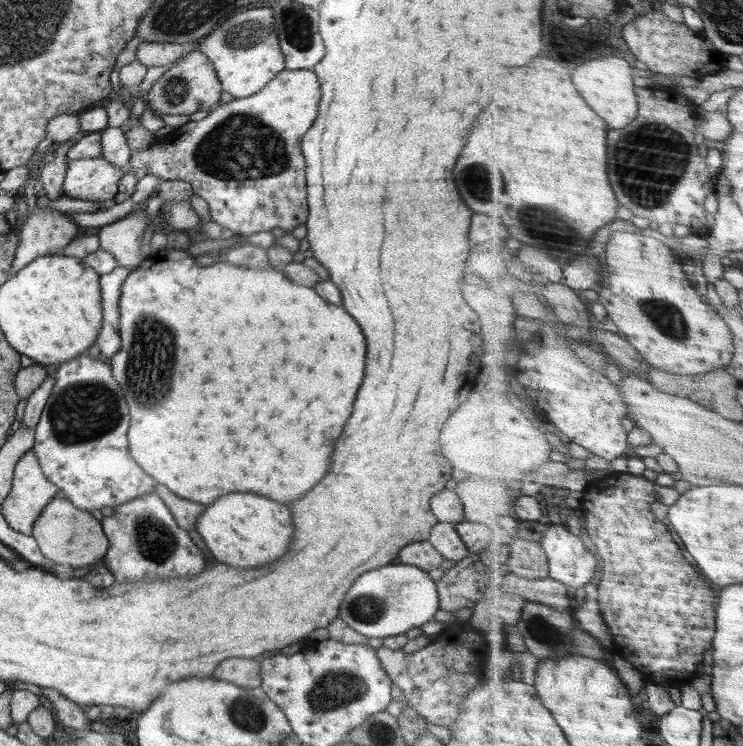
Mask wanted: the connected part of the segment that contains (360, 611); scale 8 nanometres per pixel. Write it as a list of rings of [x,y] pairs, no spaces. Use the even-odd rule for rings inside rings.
[[[406,564],[386,565],[364,572],[340,605],[339,617],[364,637],[384,639],[419,628],[434,619],[439,609],[436,583],[428,572]]]

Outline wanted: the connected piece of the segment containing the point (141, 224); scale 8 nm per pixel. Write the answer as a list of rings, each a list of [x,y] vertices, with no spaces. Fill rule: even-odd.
[[[144,210],[131,212],[126,217],[100,227],[96,234],[99,238],[99,248],[114,254],[118,266],[134,272],[146,256],[142,253],[142,239],[146,226],[152,223]]]

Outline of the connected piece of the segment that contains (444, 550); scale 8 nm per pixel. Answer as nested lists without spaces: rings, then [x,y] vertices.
[[[437,522],[430,530],[427,542],[430,542],[444,559],[459,561],[470,554],[464,542],[456,533],[454,525],[448,522]]]

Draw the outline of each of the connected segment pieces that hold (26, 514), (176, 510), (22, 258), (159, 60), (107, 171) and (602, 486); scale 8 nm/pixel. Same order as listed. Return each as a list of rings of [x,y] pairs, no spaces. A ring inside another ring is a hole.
[[[31,449],[24,453],[22,458],[16,462],[11,489],[8,495],[6,495],[6,499],[1,503],[1,512],[6,523],[15,532],[20,532],[25,536],[32,536],[33,525],[36,523],[36,520],[38,520],[44,508],[50,503],[50,500],[58,494],[60,494],[58,488],[44,476],[38,458],[36,458],[36,454]]]
[[[160,483],[154,486],[153,492],[164,501],[166,507],[170,509],[174,521],[180,528],[186,531],[195,529],[197,517],[205,508],[205,506],[200,504],[200,501],[196,502],[176,496],[175,492]]]
[[[35,205],[30,215],[23,215],[19,218],[19,224],[15,230],[19,241],[15,258],[12,262],[11,275],[16,274],[16,272],[38,257],[64,255],[64,247],[78,234],[80,226],[66,213],[52,208],[40,208],[38,205]]]
[[[142,42],[136,52],[136,61],[144,67],[154,68],[177,63],[188,47],[180,44]]]
[[[103,157],[69,160],[62,191],[65,196],[80,200],[110,201],[118,194],[119,181],[125,173]]]
[[[608,473],[603,477],[594,478],[591,481],[590,486],[586,490],[585,498],[581,504],[580,508],[582,510],[584,517],[588,520],[589,535],[592,536],[594,544],[600,548],[600,556],[606,560],[606,568],[604,568],[604,576],[602,576],[602,584],[600,584],[600,606],[602,606],[602,618],[606,620],[606,624],[610,626],[614,638],[616,638],[616,644],[618,648],[622,650],[622,656],[626,658],[629,662],[633,663],[635,668],[644,674],[645,685],[649,683],[664,685],[666,682],[674,684],[674,686],[684,686],[684,684],[690,684],[698,678],[698,670],[700,670],[700,664],[704,662],[706,658],[706,652],[712,648],[710,644],[714,642],[714,636],[716,636],[716,630],[694,630],[694,628],[716,628],[716,620],[718,620],[718,612],[714,608],[716,600],[718,600],[718,594],[714,590],[712,584],[708,584],[700,572],[694,568],[694,564],[690,564],[686,558],[684,558],[684,550],[682,546],[674,540],[670,528],[658,520],[654,514],[652,514],[652,504],[658,500],[658,494],[656,494],[656,484],[655,481],[651,481],[644,476],[636,476],[634,474],[621,473],[612,474]]]

